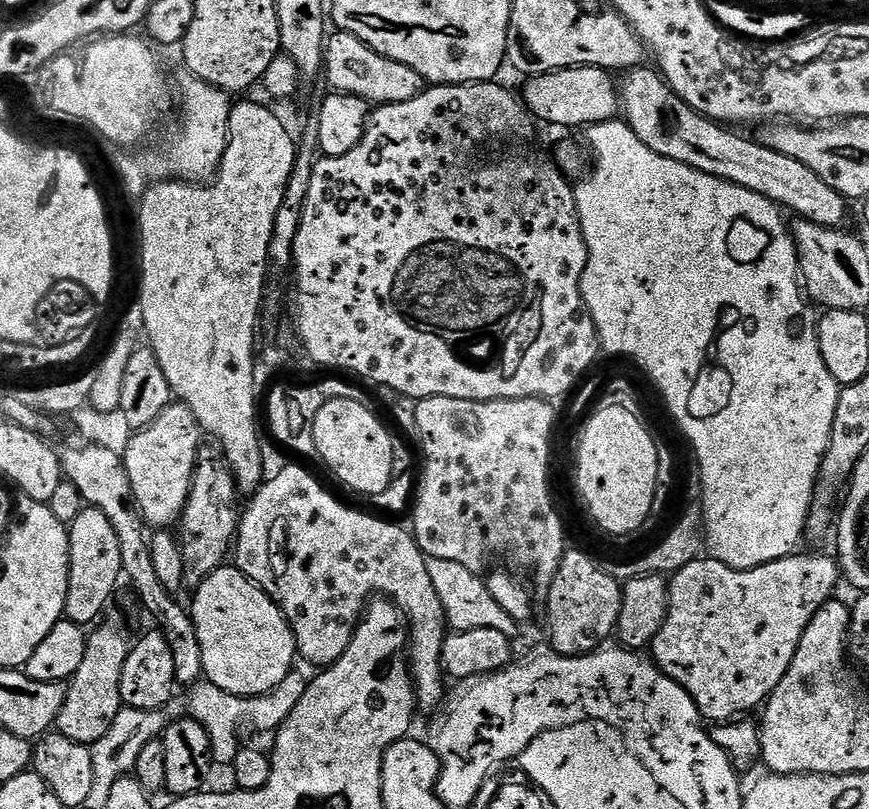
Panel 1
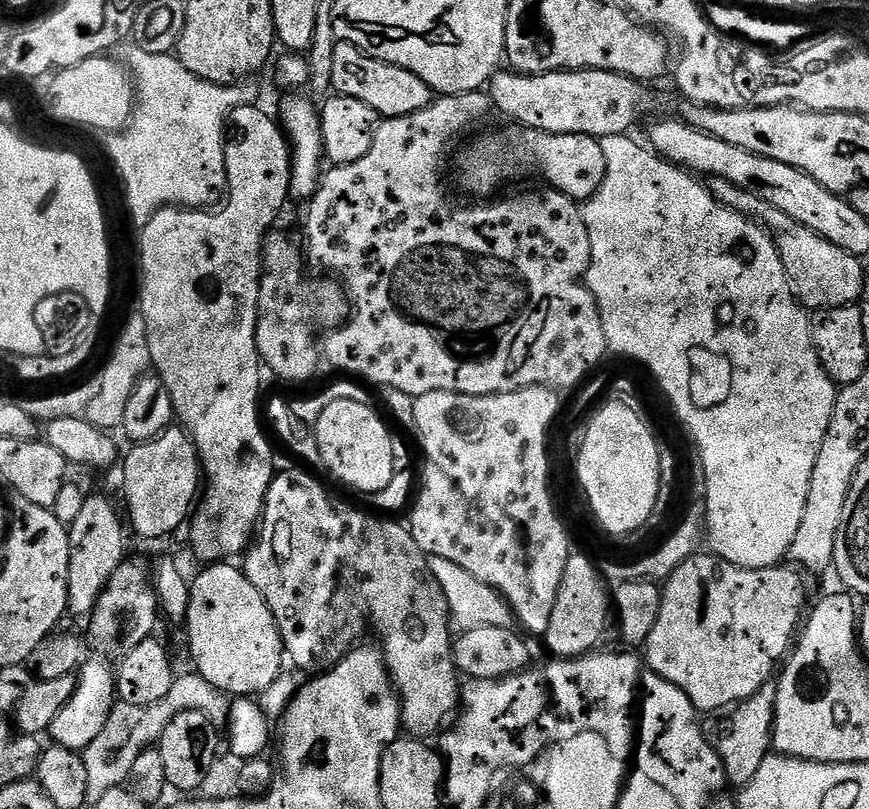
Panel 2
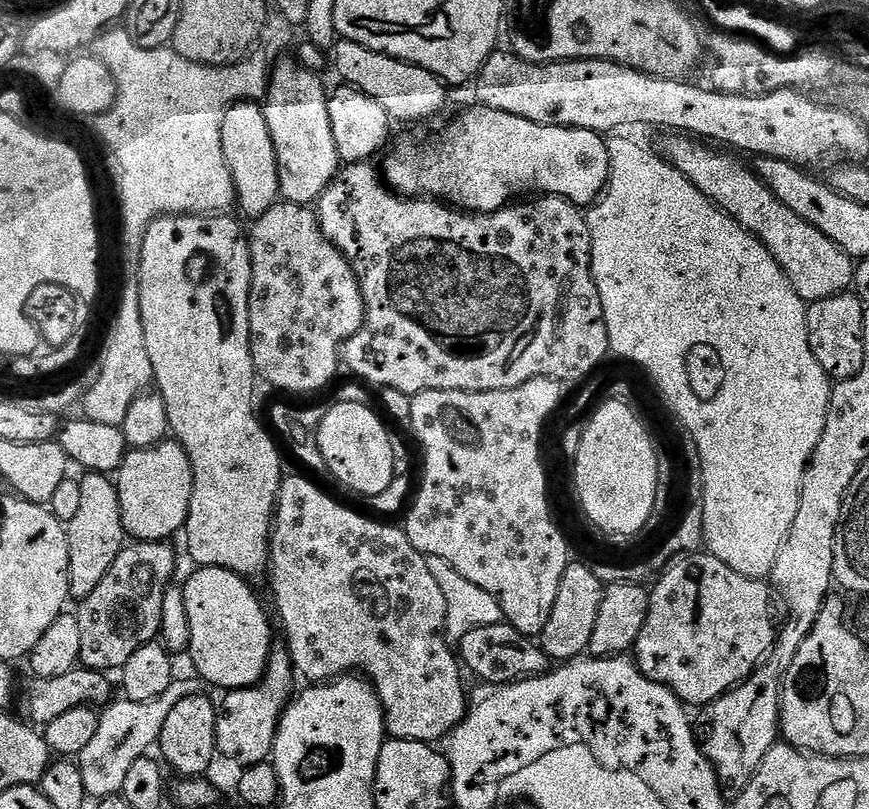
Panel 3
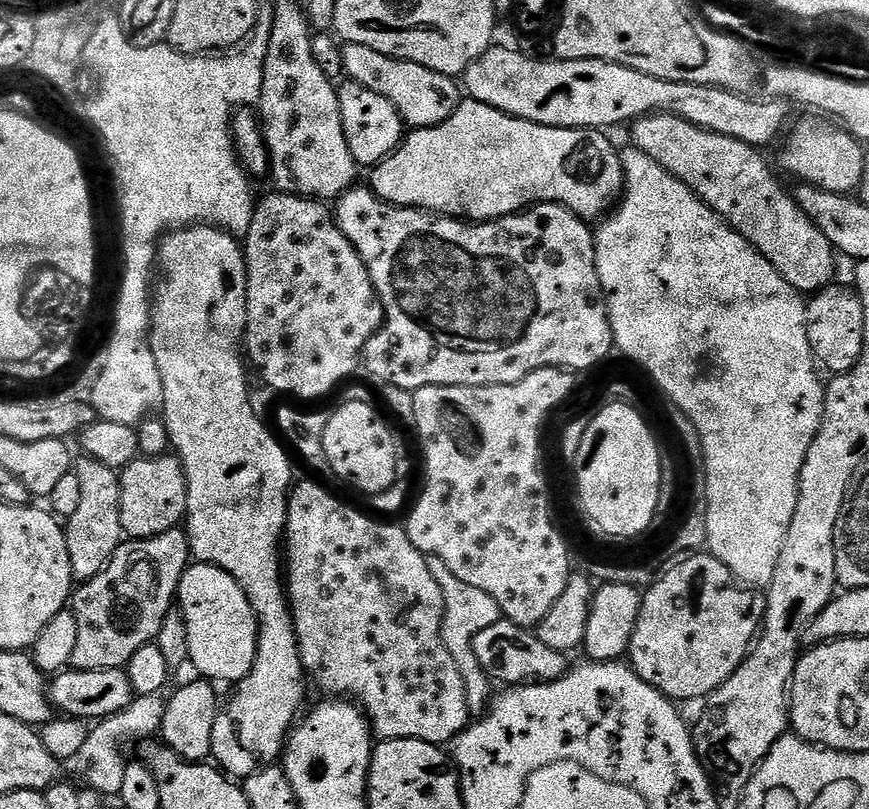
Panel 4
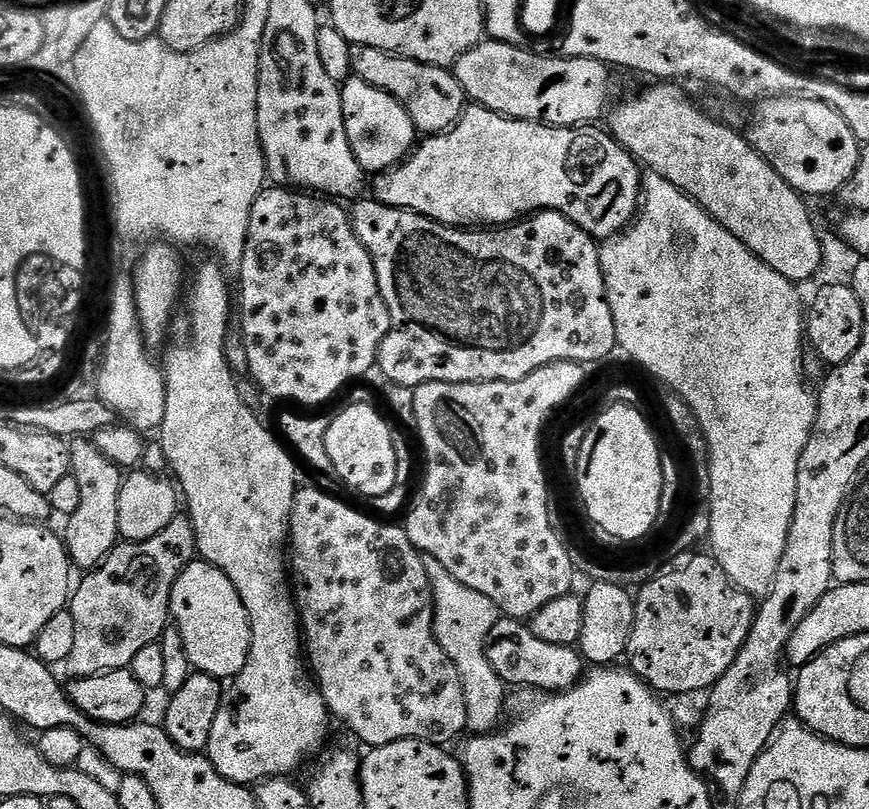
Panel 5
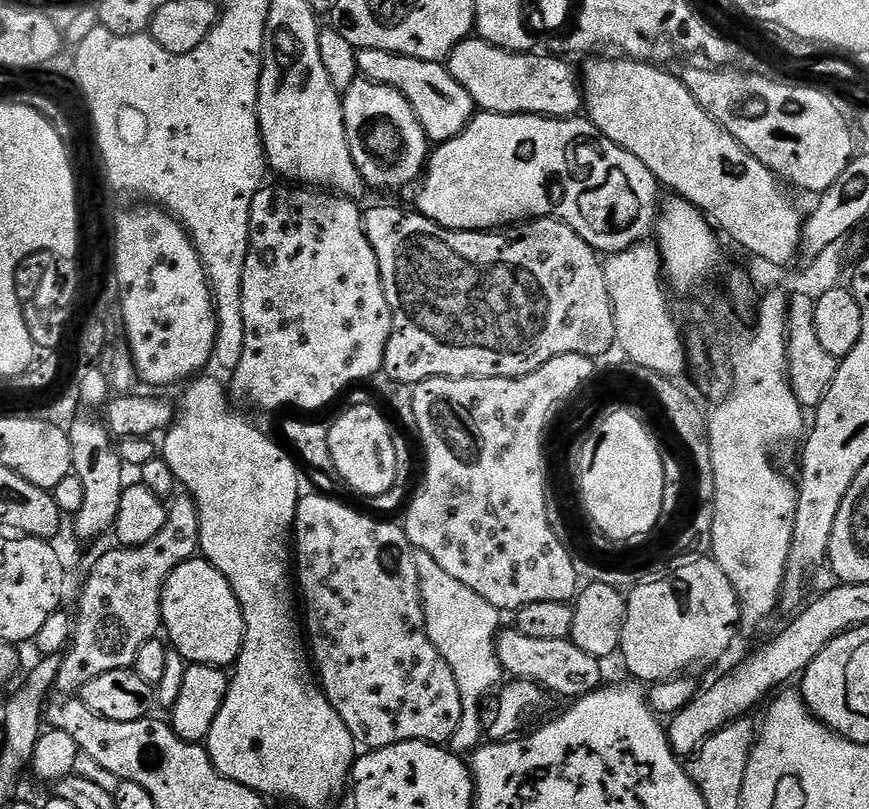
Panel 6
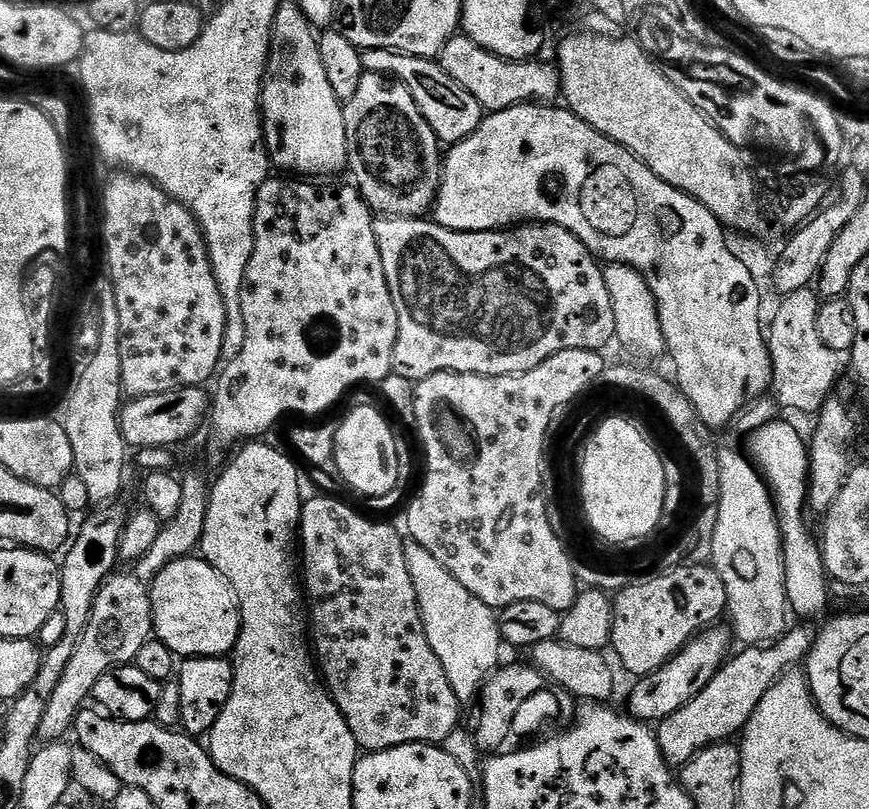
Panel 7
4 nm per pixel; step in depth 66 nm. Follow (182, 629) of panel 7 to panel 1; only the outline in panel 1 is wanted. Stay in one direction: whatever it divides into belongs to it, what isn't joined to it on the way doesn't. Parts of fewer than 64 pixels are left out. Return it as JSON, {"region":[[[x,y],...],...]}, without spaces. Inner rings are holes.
{"region":[[[235,566],[214,569],[194,590],[196,596],[190,604],[194,630],[198,634],[198,646],[202,648],[204,676],[214,686],[235,696],[261,696],[272,692],[288,672],[293,671],[298,653],[296,639],[282,614],[282,610],[253,580],[248,580]]]}

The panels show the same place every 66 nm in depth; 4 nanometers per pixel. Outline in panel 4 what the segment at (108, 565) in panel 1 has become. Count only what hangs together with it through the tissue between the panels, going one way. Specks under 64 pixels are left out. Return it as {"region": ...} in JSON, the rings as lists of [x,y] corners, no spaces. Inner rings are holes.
{"region":[[[85,454],[75,461],[74,471],[80,483],[82,499],[76,513],[66,521],[64,537],[70,550],[72,575],[83,582],[94,579],[122,543],[124,527],[120,513],[120,472]]]}

